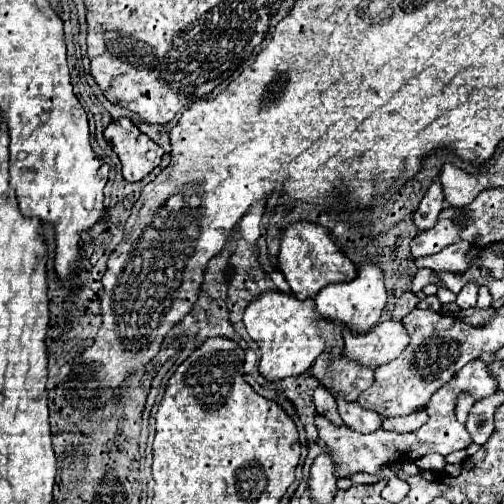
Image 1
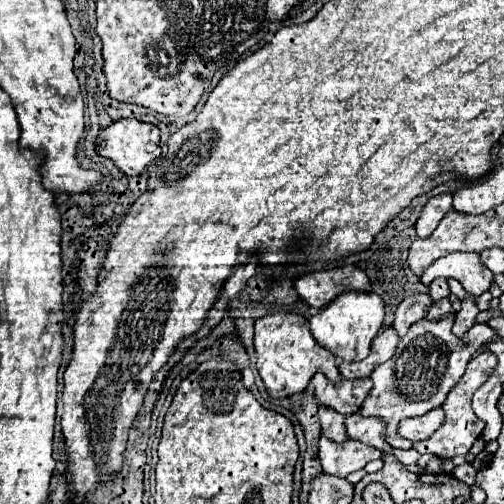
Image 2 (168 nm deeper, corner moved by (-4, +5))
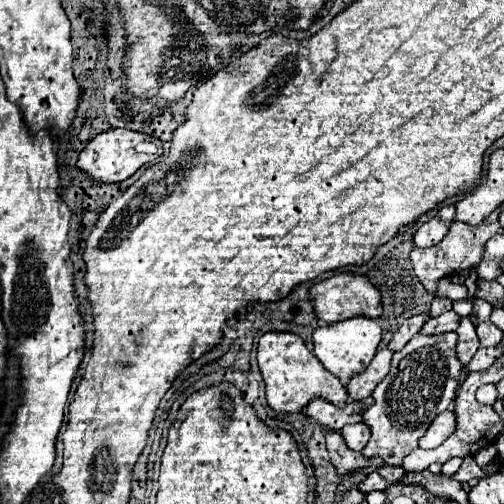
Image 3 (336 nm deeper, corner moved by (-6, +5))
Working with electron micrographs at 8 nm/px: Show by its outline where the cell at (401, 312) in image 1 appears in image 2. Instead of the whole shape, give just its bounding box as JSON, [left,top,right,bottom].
[394,295,432,337]

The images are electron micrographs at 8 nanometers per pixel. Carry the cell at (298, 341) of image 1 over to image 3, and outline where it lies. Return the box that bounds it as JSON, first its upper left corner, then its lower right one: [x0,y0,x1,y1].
[258,331,348,413]

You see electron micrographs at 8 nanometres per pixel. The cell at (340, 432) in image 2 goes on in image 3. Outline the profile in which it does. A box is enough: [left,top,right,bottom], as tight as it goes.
[324,429,374,473]

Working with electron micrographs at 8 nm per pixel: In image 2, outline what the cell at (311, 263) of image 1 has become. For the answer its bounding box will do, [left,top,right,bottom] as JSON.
[294,265,370,309]

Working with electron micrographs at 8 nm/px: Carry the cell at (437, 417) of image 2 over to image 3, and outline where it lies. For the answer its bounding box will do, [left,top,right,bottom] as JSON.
[420,411,456,449]

